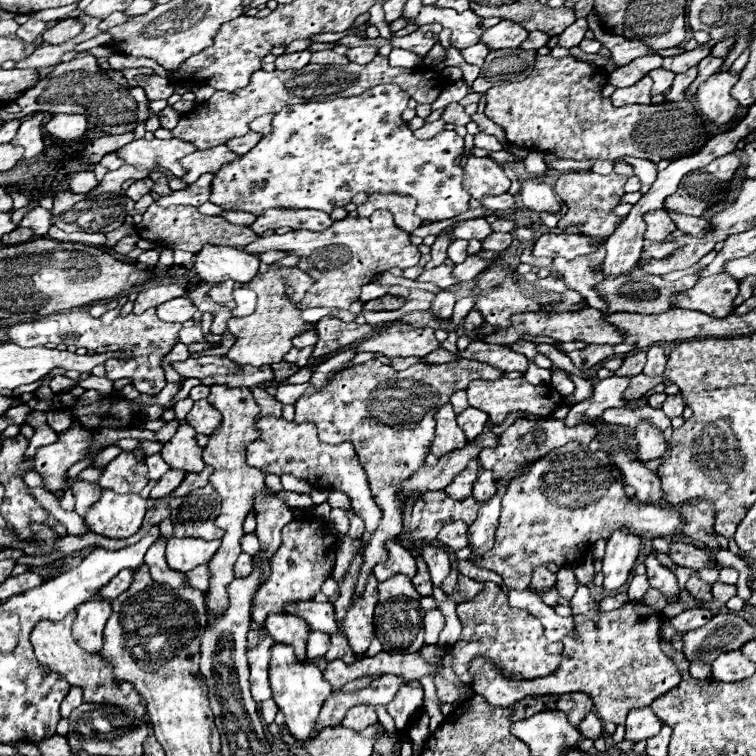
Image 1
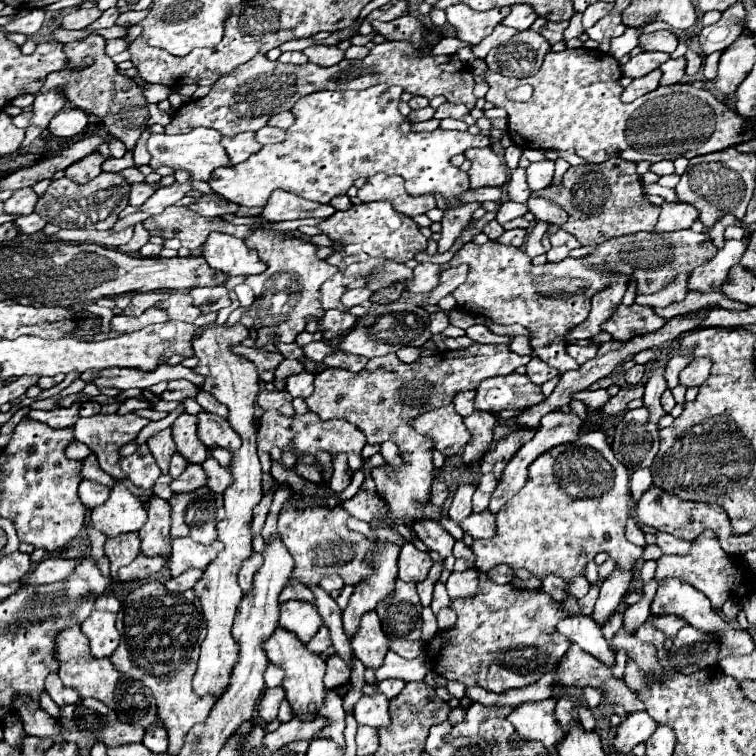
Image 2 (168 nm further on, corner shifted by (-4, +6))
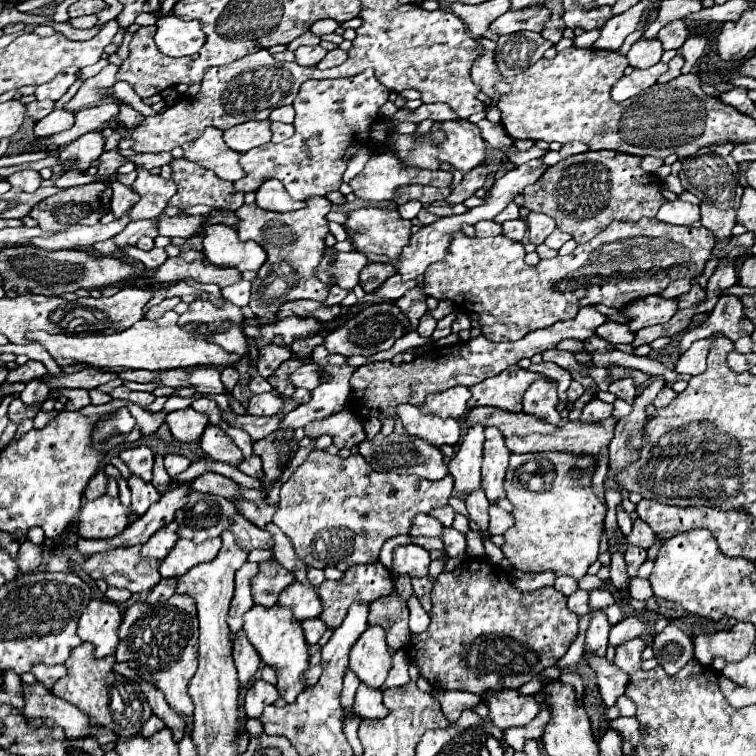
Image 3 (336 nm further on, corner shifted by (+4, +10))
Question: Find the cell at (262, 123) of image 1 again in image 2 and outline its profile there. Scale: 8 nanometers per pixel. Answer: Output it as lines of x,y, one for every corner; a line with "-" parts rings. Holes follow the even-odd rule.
282,111
282,113
278,113
278,115
272,115
270,121
268,121
268,125
280,127
280,129
288,129
288,125
292,125
292,121
294,121
292,113
290,113
290,111

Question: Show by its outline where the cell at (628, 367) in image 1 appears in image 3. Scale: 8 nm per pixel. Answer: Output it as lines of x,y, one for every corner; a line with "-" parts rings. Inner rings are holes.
620,379
620,381
614,381
610,385
610,393
614,393
618,399
624,399
626,403
632,405
632,401
636,399
636,387
632,383
632,379

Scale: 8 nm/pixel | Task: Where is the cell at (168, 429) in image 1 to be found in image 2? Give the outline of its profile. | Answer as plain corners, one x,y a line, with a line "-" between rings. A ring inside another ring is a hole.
162,429
156,435
152,435
148,441
148,447
152,449
152,455
156,457
158,467
162,469
162,473
168,473
168,465
170,465
170,455
176,451
174,441
172,441
172,429

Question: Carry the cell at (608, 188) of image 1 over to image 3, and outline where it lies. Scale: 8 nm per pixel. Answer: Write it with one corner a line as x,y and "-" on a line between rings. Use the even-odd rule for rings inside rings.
588,151
572,155
554,167
544,177
524,191
524,207
530,211
550,215
558,229
572,235
576,243
588,243
604,227
616,219
638,221
642,217
656,217
660,205
668,199
662,197
662,179
654,173
646,173
640,167
642,157
612,153
612,151

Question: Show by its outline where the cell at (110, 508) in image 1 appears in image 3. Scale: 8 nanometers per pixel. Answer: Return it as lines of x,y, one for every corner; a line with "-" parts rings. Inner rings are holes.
100,497
82,505
78,513
78,535
86,539
108,539
128,525
128,509
114,497

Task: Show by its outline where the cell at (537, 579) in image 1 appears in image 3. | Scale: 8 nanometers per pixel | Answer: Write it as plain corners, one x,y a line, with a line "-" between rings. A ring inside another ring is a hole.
556,577
554,589
560,591
560,593
564,593
566,597
570,597
578,589
578,585
576,585
576,579
572,579
572,577

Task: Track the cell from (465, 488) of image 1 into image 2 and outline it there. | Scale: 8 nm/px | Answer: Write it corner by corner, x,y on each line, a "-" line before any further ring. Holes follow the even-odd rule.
460,483
454,491
454,499
452,499
452,505
450,505
450,519
452,521
462,521
468,513
472,513
472,495
474,495
474,489
476,485
472,483

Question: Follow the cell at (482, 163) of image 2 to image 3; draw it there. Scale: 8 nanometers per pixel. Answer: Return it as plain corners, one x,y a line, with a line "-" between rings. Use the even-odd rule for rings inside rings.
456,119
440,123
438,129
446,135
446,141
436,143
440,161
454,165
460,173
468,173
486,161
486,141
474,123

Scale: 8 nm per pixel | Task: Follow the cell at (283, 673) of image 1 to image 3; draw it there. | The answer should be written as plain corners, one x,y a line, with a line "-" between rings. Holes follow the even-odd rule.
254,605
246,615
244,615
244,631
250,639
250,643
256,647
260,653
262,661
266,665
272,665
278,675
278,693
286,703
294,703
298,693
304,689
304,681
300,675
308,669
308,643
304,639
300,621
292,617
292,609
284,609
280,605
264,609
262,605

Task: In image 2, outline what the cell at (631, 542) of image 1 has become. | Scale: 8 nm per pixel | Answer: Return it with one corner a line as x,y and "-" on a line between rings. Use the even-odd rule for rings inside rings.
616,565
614,571
604,579
592,615
598,625
602,625
608,619
608,615
612,615
618,609
622,597
628,593
630,581
632,581
632,571
626,571
620,565

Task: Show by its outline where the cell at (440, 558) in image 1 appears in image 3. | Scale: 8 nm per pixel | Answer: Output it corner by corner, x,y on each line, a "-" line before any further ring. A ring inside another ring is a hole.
416,515
414,521
412,521
412,527
410,527
410,533
412,537
418,537
418,535
424,535
424,537
440,537
442,535
442,523
430,515

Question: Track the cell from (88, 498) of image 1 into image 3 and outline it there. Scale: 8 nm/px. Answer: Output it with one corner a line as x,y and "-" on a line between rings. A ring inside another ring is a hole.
100,469
100,471
90,479
90,483
86,485
84,497
86,497
88,501
92,501
92,499
96,499
96,497
102,497
102,495
106,493
106,485
108,485
108,477
106,477
104,469

